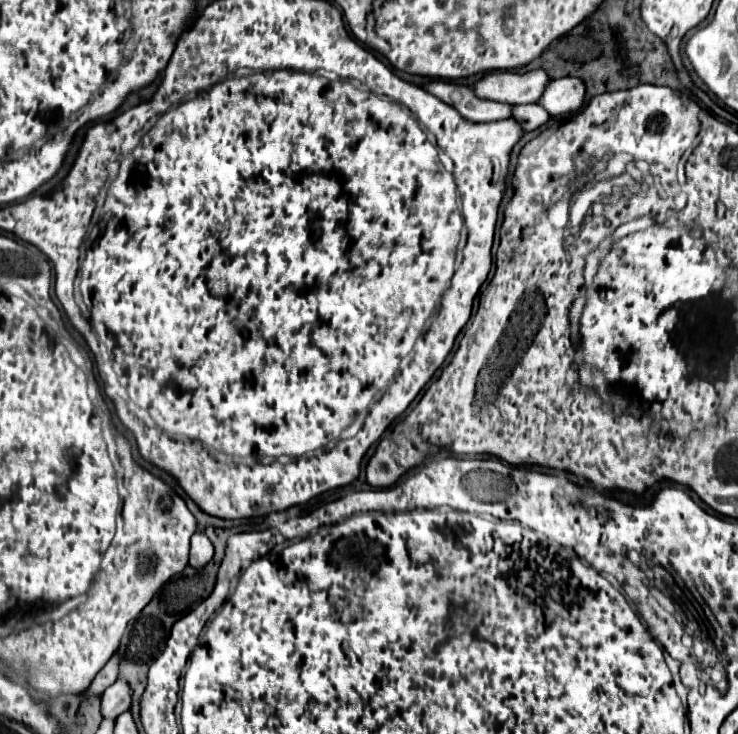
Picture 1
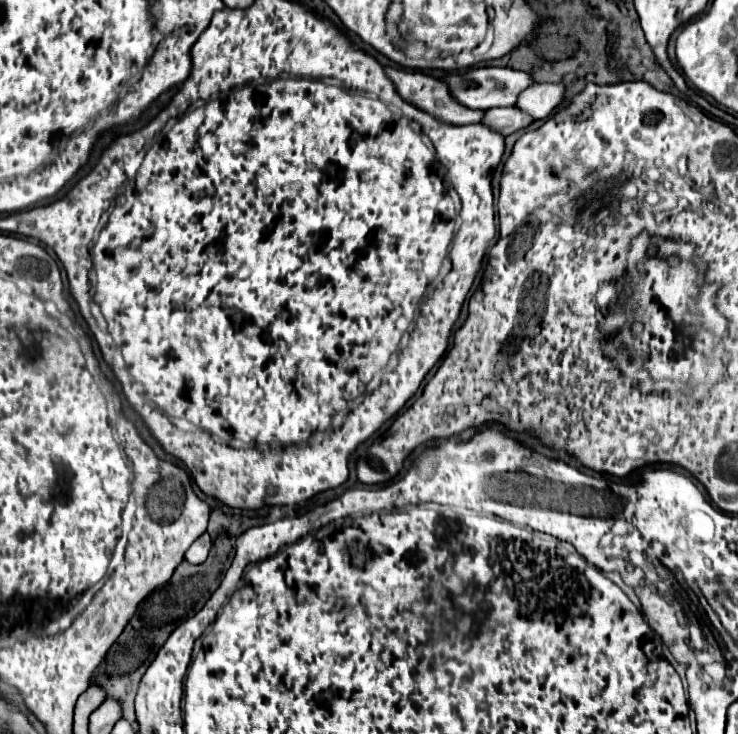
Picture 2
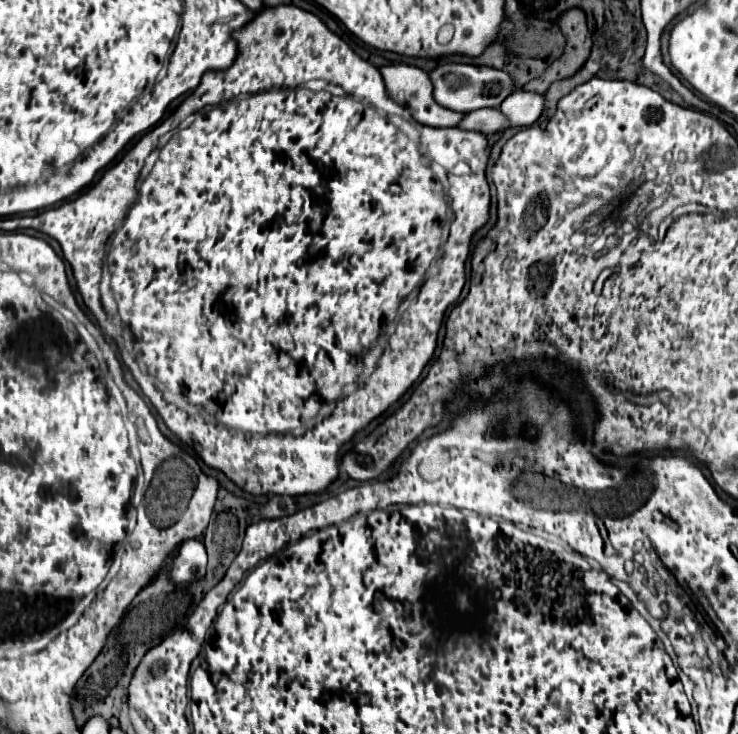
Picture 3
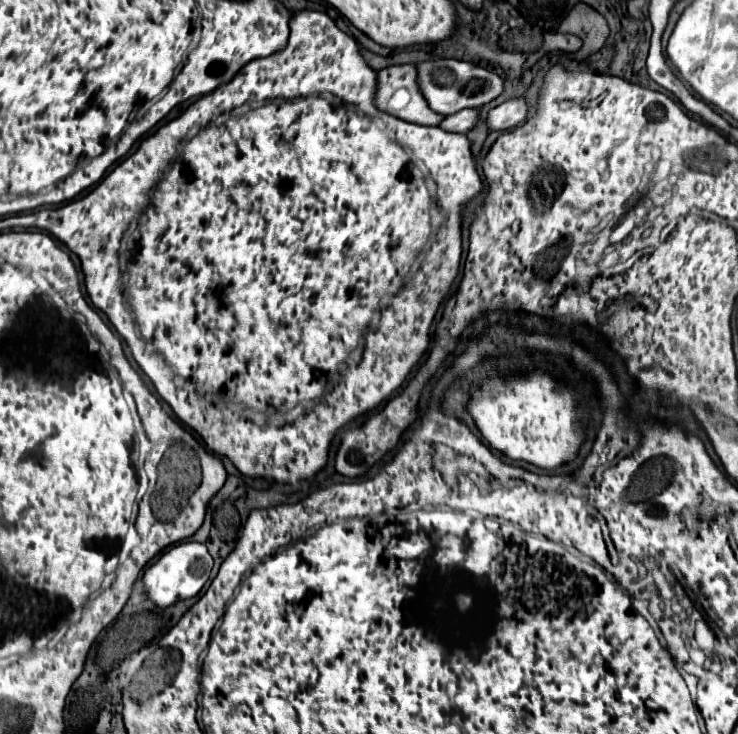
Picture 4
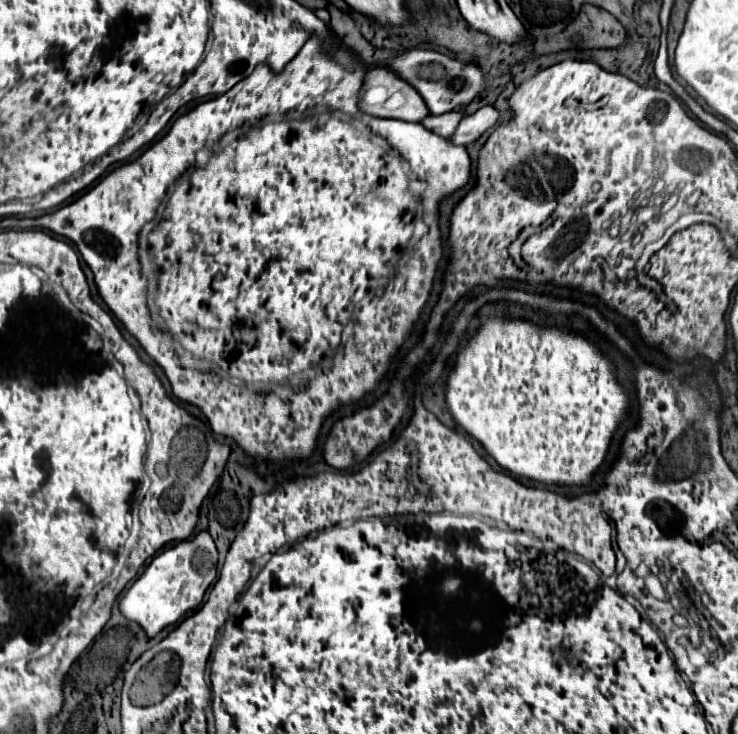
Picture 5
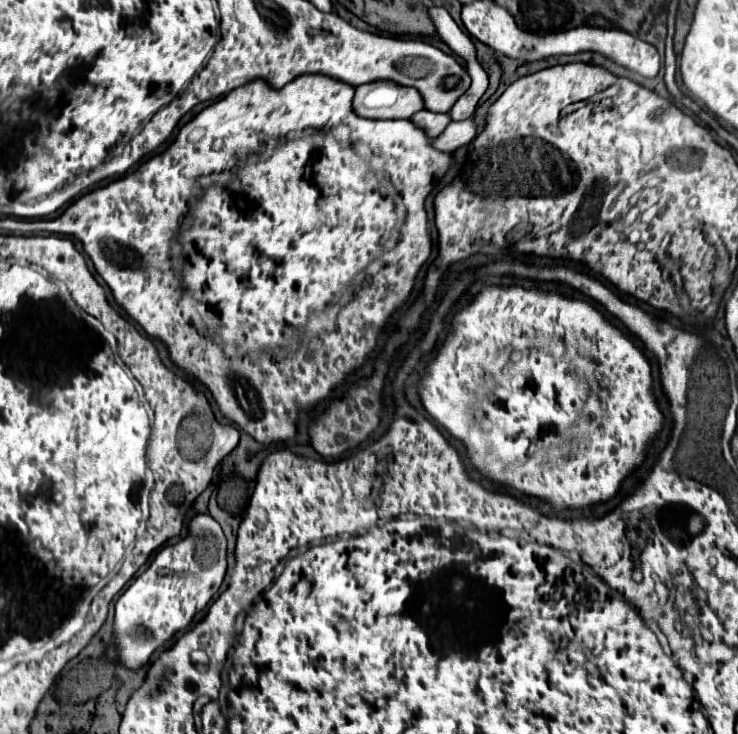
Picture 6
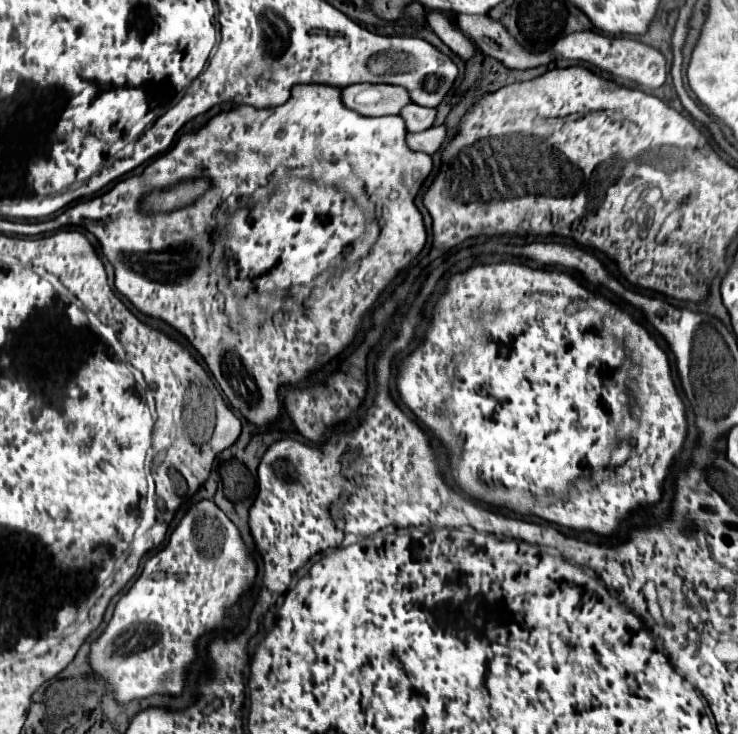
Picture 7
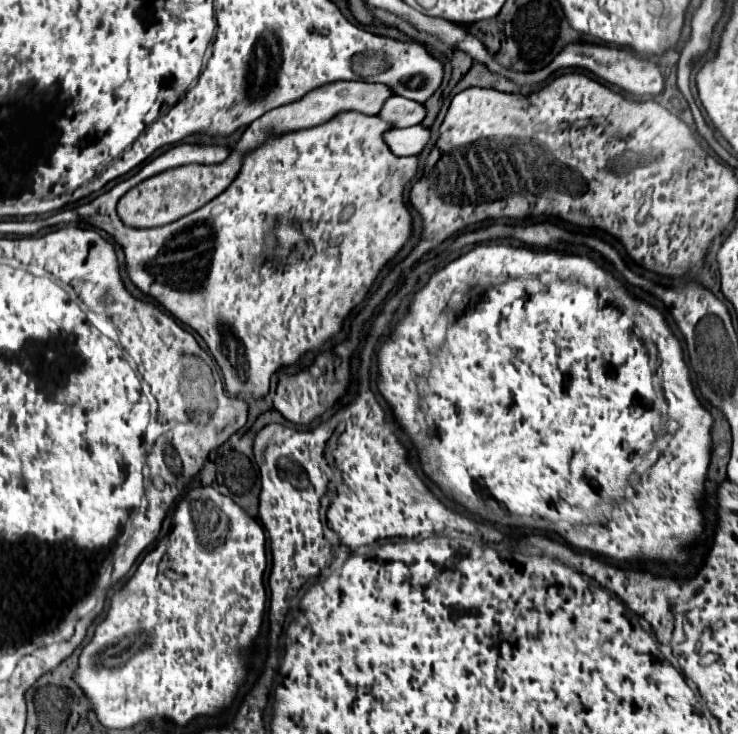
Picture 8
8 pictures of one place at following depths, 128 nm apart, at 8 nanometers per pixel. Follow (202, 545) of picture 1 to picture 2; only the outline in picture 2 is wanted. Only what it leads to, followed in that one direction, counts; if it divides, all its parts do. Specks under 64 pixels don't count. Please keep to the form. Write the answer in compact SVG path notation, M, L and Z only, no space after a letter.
M208 534L198 536L198 538L192 542L192 546L188 548L186 560L188 560L190 564L202 564L202 562L206 560L208 552L210 552L210 546L212 546L212 540L210 540Z

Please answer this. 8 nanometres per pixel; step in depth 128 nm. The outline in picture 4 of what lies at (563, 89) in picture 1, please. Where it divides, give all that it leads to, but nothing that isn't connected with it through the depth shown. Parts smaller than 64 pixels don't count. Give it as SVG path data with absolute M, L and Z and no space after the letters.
M512 98L506 100L504 104L496 106L494 110L490 110L488 114L488 126L492 130L512 130L516 126L520 126L522 122L526 122L526 114L528 114L528 104L524 98Z

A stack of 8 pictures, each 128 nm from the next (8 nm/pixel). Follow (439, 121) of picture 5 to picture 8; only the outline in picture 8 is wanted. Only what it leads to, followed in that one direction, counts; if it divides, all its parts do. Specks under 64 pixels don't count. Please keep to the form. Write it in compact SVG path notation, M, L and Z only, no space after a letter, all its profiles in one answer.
M402 96L388 98L388 102L384 104L384 108L380 112L380 118L394 124L394 128L416 126L424 120L424 116L426 116L424 104L418 104L414 100L402 98Z

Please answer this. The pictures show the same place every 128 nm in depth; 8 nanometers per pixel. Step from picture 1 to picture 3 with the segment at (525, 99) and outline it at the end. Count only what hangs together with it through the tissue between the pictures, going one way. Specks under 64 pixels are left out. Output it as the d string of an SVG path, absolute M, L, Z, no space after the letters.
M442 64L430 72L430 80L434 84L434 98L444 108L462 114L468 114L478 108L498 108L516 90L514 80L508 72L472 64Z

